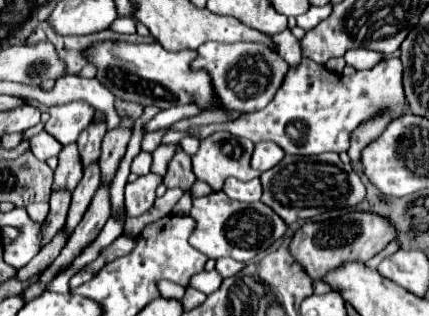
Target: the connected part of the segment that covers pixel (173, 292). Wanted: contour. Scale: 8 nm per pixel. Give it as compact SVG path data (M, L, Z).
M169 279L157 281L157 289L159 289L159 293L163 293L165 297L171 297L171 299L183 299L183 293L185 293L185 289L179 283L169 281Z

